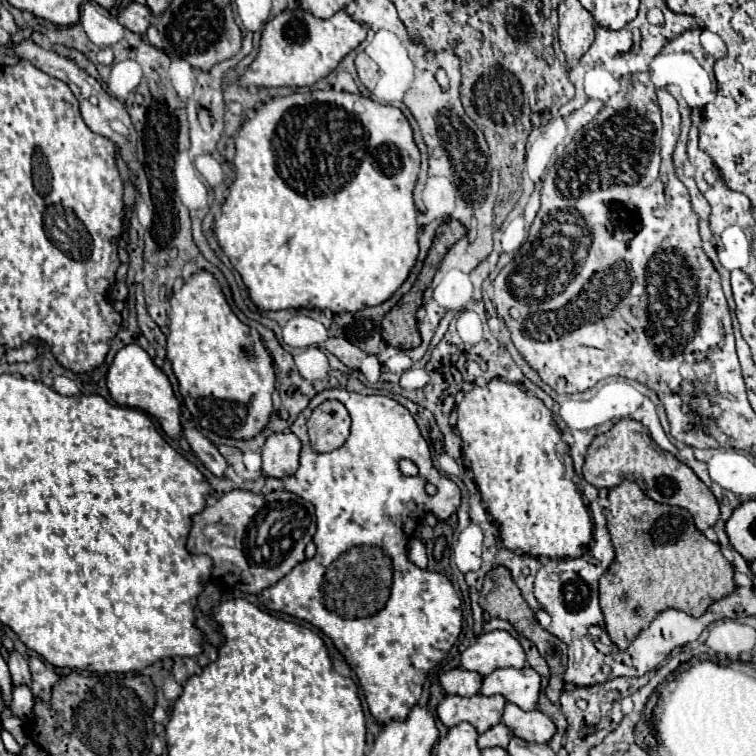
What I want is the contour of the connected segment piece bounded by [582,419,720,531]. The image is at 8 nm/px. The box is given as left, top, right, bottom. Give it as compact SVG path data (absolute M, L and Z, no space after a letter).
M620 419L608 433L602 433L592 441L582 473L584 479L598 489L610 489L620 485L624 479L634 479L650 499L688 509L694 515L694 523L700 531L714 527L720 517L720 503L714 493L688 465L678 461L672 453L660 449L650 437L650 431L634 419Z

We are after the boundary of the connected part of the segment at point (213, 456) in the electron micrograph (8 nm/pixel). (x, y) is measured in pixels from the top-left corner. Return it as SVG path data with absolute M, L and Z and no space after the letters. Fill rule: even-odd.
M184 427L184 437L190 443L192 451L196 453L196 457L216 475L216 477L224 477L224 471L228 467L226 459L220 455L220 451L194 427Z

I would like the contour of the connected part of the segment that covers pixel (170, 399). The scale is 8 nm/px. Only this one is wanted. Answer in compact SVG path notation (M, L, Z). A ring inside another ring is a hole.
M136 343L124 345L112 365L108 367L106 373L106 385L110 391L110 397L122 405L122 407L138 407L142 411L146 411L150 417L156 417L156 421L160 423L160 427L164 429L164 433L172 439L176 439L182 433L182 423L180 423L180 403L174 397L172 385L168 381L168 377L162 373L162 369L158 369L154 365L154 361L150 359L150 355Z

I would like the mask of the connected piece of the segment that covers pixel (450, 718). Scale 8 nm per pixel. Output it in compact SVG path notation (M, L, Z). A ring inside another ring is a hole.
M446 695L438 705L438 717L446 727L454 727L462 721L468 721L478 729L478 733L484 733L502 721L504 705L506 699L502 695Z

